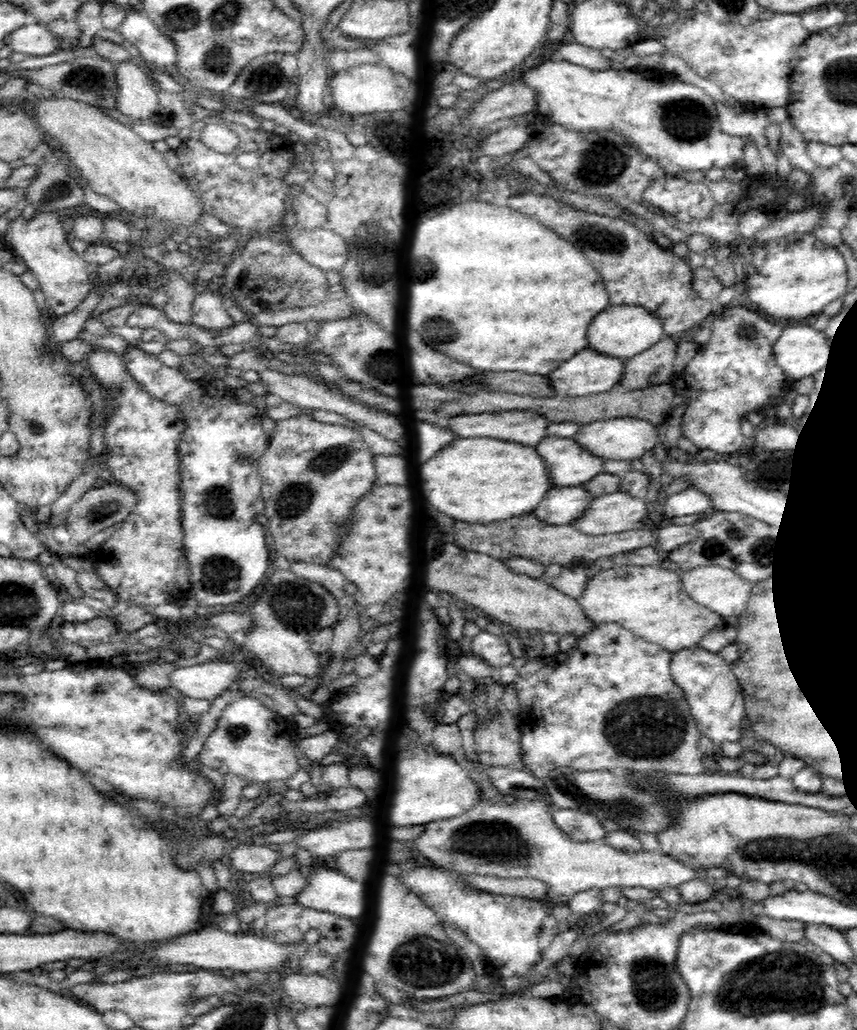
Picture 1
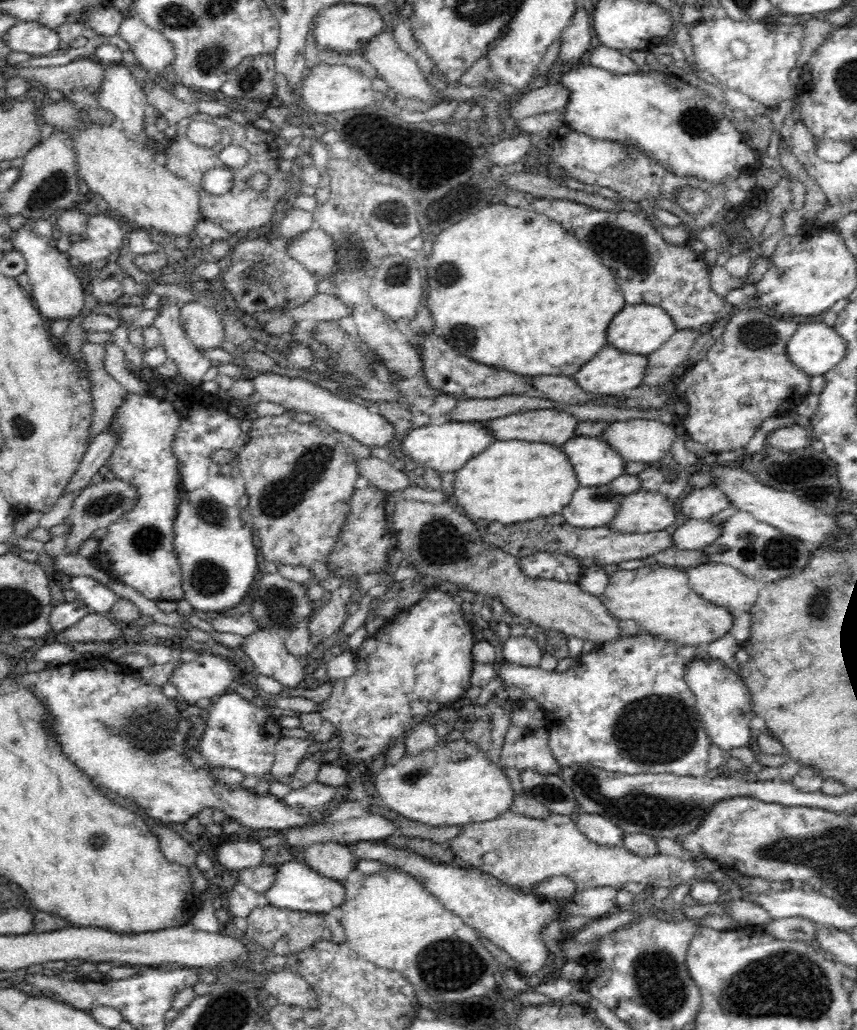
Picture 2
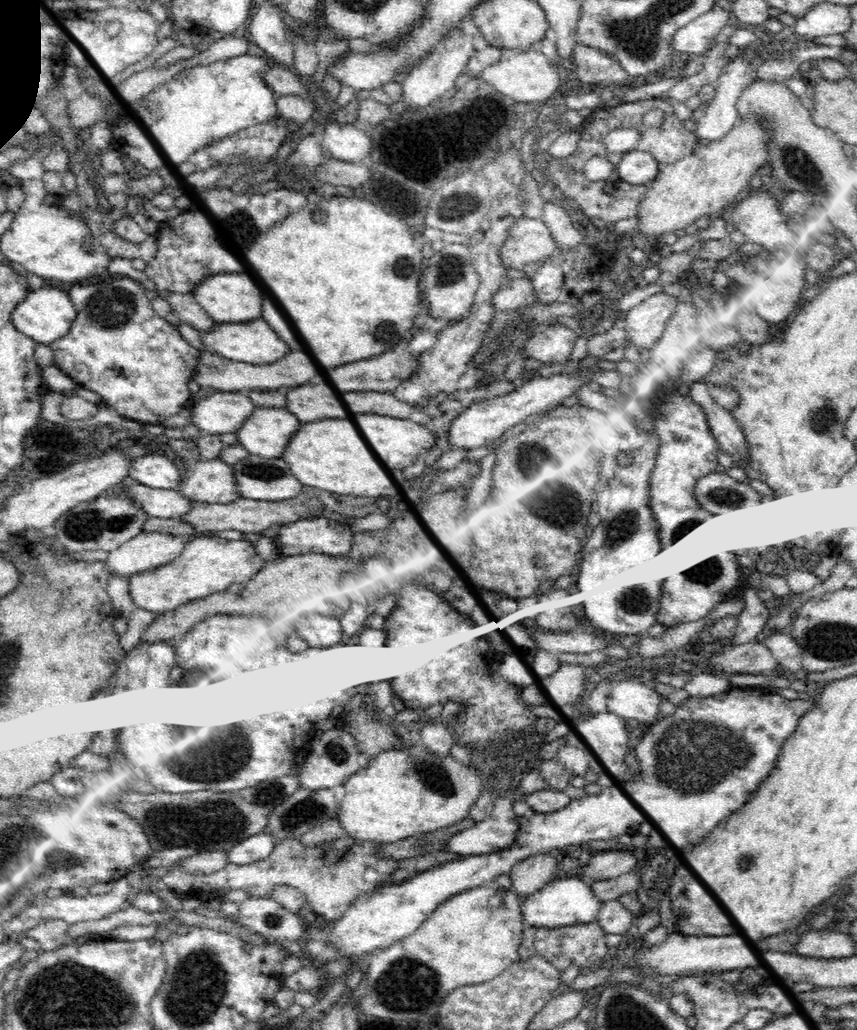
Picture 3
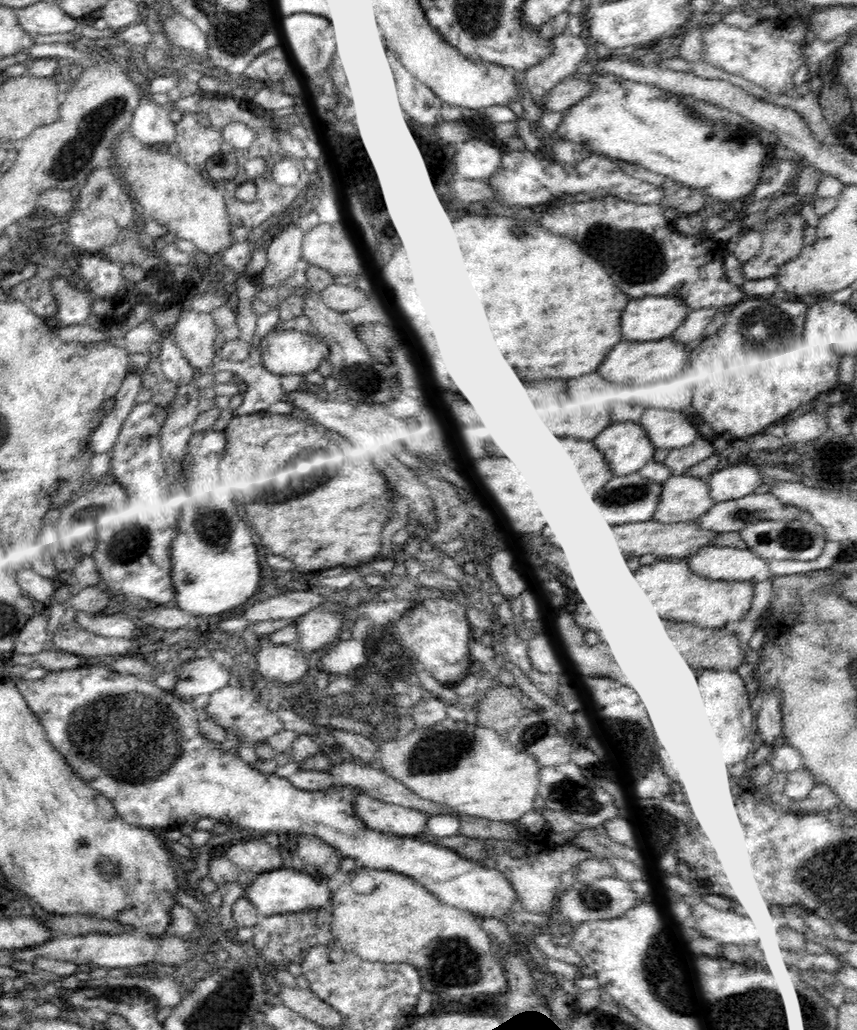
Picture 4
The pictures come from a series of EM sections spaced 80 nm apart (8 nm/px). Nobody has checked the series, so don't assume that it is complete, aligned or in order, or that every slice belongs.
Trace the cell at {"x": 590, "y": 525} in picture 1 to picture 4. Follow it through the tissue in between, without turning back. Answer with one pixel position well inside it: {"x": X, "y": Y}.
{"x": 685, "y": 499}

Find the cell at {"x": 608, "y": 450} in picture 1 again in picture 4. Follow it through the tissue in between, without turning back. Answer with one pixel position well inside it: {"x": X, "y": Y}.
{"x": 666, "y": 430}

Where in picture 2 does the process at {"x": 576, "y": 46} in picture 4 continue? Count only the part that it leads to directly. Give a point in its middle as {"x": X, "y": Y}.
{"x": 577, "y": 41}

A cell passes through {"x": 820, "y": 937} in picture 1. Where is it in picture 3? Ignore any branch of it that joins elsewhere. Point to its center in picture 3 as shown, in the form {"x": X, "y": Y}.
{"x": 6, "y": 954}

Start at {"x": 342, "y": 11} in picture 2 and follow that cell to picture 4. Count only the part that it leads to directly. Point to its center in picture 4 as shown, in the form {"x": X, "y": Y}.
{"x": 305, "y": 45}

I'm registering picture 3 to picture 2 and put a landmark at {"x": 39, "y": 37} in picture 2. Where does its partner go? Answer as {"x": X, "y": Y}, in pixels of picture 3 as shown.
{"x": 819, "y": 21}

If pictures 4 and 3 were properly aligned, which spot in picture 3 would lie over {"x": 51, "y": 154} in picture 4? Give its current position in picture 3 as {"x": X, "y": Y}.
{"x": 812, "y": 152}

